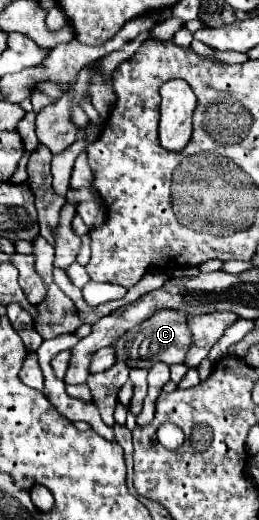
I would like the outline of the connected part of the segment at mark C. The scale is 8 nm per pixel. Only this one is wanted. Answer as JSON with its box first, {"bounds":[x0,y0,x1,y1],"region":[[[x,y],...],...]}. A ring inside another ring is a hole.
{"bounds":[115,309,191,369],"region":[[[161,309],[151,319],[139,323],[137,327],[133,327],[133,331],[127,331],[121,339],[117,339],[115,355],[117,355],[117,361],[123,361],[129,369],[133,369],[133,367],[151,369],[159,361],[167,363],[167,365],[183,363],[183,359],[189,351],[189,345],[191,345],[191,335],[187,329],[185,313]]]}

